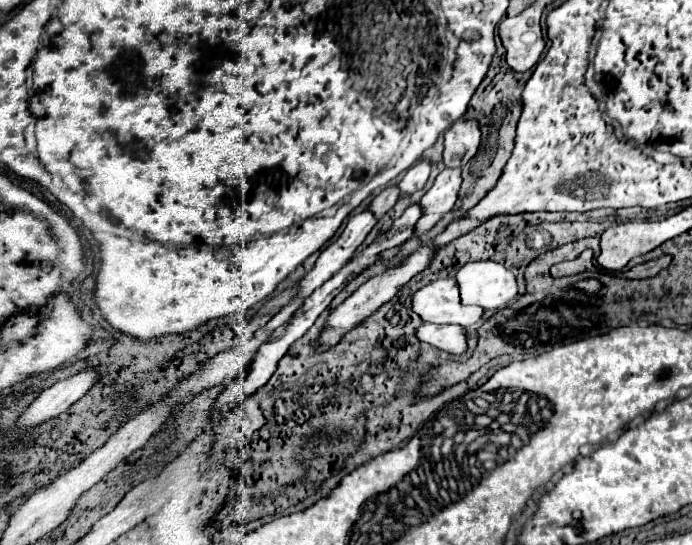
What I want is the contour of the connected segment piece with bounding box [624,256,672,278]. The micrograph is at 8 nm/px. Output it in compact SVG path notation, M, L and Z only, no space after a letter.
M662 256L662 258L650 260L650 262L638 264L638 266L630 268L630 270L624 270L624 278L652 278L652 276L656 276L660 270L664 270L670 262L672 262L670 256Z

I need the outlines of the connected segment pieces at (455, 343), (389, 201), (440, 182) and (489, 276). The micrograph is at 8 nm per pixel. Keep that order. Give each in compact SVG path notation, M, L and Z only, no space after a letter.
M424 324L424 326L418 328L416 334L422 342L428 342L428 344L432 344L432 346L444 350L444 352L450 352L450 354L464 354L468 350L464 326Z
M388 186L386 190L382 190L372 202L370 202L370 206L368 206L368 210L380 220L394 204L396 204L396 200L398 200L398 196L400 196L400 190L398 190L398 186Z
M442 170L438 174L438 178L434 180L434 186L422 196L420 200L420 208L422 208L422 216L416 222L414 228L414 236L420 236L424 232L428 232L430 228L434 228L434 224L452 210L456 198L458 198L458 190L462 184L462 176L460 170Z
M478 260L464 264L456 274L462 304L476 304L484 310L508 306L516 294L518 284L514 274L500 262Z

